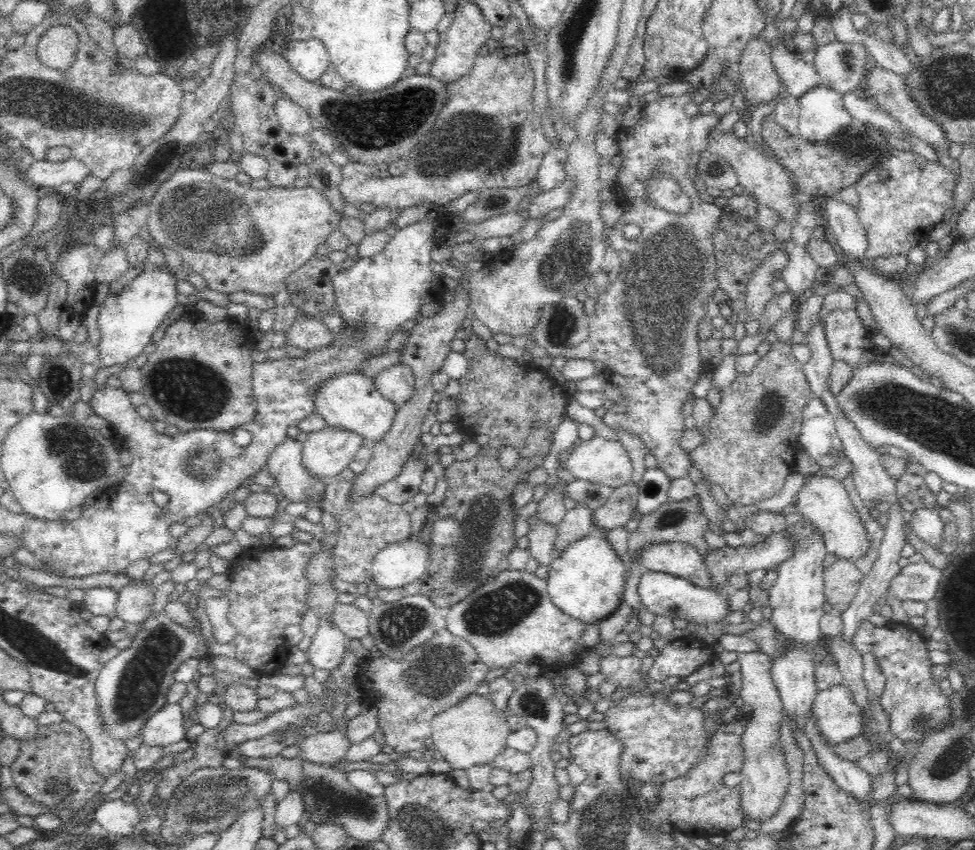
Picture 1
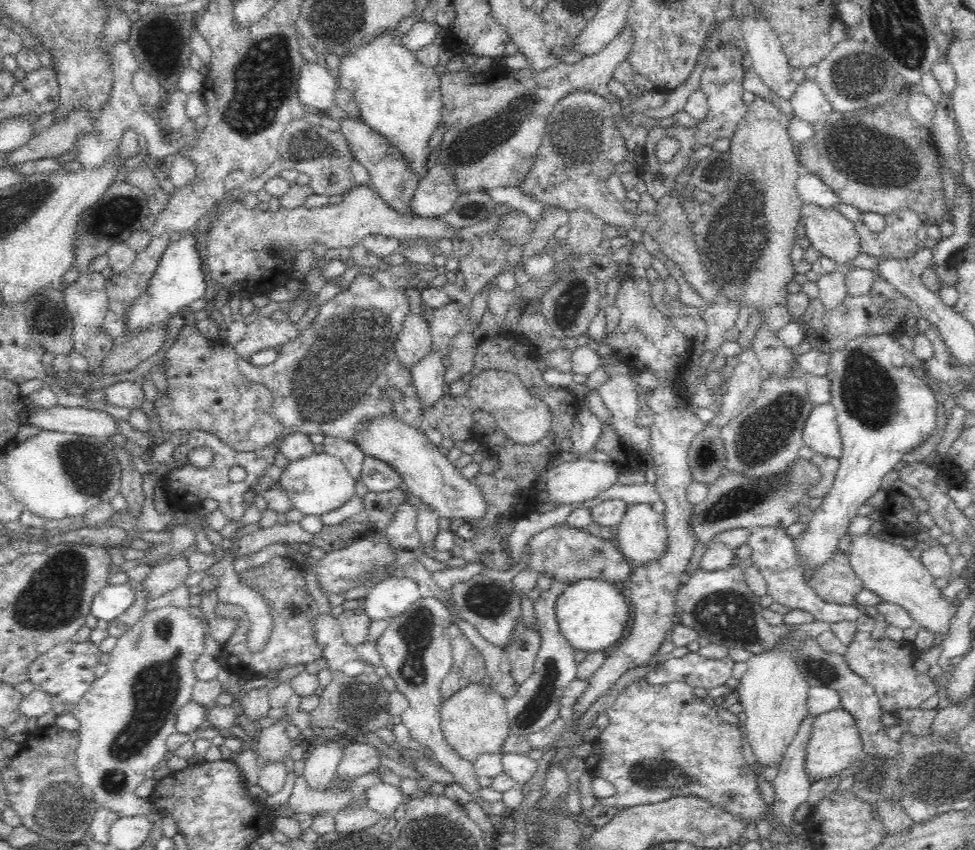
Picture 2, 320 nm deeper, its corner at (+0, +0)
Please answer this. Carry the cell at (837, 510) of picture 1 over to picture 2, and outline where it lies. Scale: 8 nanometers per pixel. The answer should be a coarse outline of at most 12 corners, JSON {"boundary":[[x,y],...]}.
{"boundary":[[870,532],[844,554],[864,587],[942,642],[958,605],[905,547]]}

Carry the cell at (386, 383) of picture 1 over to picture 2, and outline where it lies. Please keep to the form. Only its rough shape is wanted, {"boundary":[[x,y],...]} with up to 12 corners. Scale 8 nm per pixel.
{"boundary":[[409,312],[395,353],[406,369],[433,350],[422,312]]}

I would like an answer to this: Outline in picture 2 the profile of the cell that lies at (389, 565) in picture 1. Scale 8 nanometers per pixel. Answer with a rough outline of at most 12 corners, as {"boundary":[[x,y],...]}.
{"boundary":[[406,578],[369,590],[365,614],[390,626],[421,598]]}

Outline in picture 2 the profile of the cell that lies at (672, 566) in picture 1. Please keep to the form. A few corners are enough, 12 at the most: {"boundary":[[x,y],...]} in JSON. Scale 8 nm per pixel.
{"boundary":[[647,502],[627,506],[619,552],[635,566],[663,556],[663,516]]}

